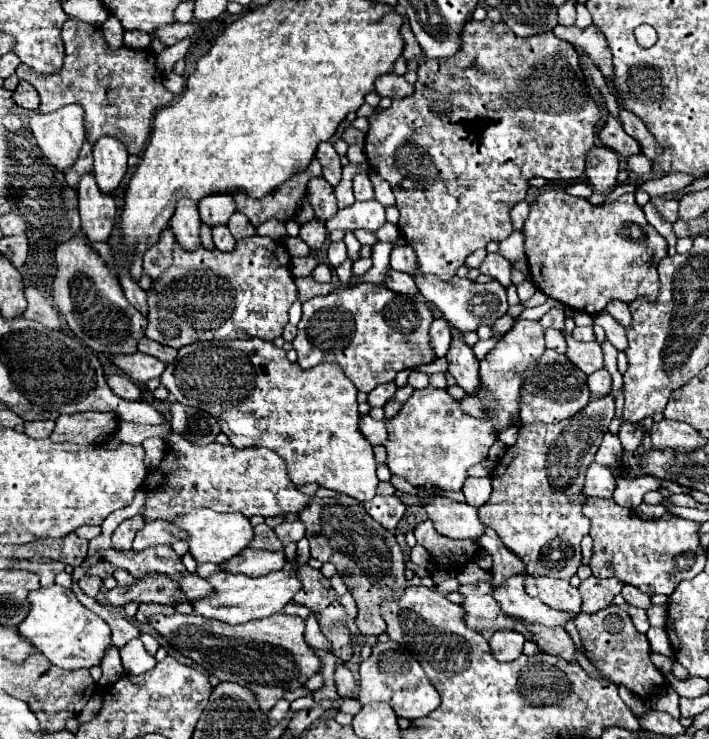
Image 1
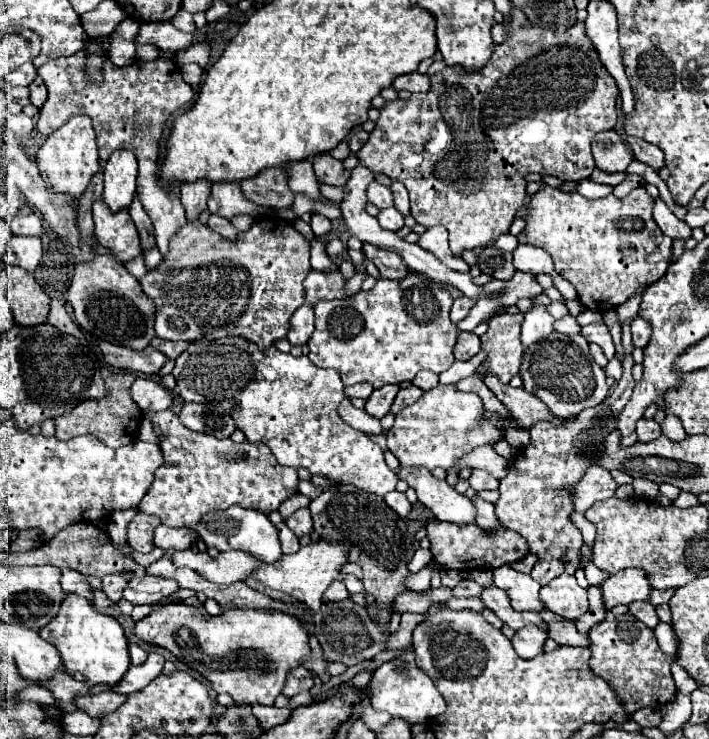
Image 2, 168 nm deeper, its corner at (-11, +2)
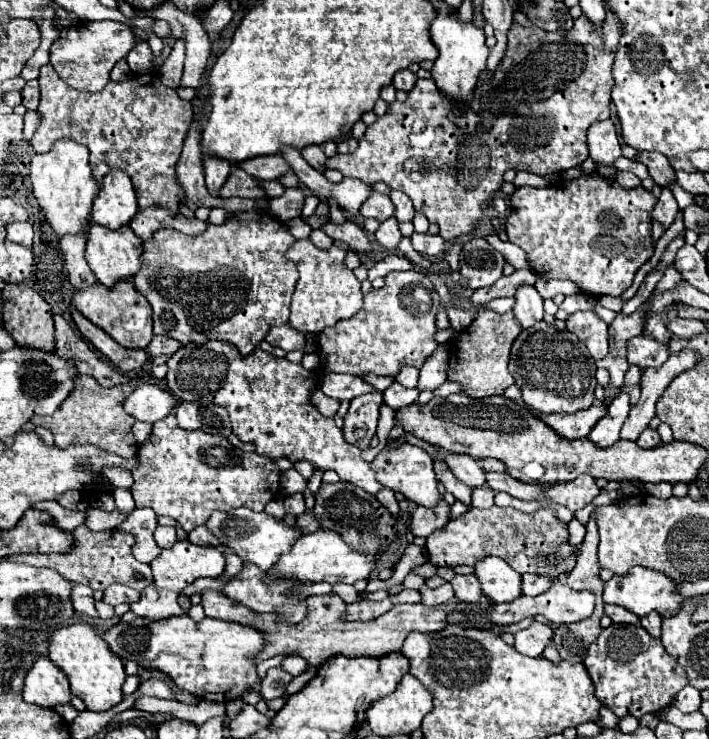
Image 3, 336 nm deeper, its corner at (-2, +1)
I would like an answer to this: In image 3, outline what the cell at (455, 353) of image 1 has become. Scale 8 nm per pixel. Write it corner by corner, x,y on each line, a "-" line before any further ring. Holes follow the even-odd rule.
594,404
586,410
574,412
574,414
538,414
536,418
546,422
554,432
558,432
562,438
584,438
590,434
594,424
606,414
606,408
600,404

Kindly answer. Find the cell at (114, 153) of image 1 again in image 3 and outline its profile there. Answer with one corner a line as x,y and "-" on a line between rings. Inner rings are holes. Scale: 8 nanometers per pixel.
110,170
100,184
100,192
92,206
92,220
106,228
120,228
128,224
138,212
136,192
124,170

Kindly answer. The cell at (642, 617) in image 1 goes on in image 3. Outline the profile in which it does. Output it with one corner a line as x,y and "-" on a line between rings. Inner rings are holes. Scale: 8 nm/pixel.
604,604
604,612
612,618
612,622
616,624
640,624
640,618
632,612
628,612
626,608
620,606
612,606
612,604

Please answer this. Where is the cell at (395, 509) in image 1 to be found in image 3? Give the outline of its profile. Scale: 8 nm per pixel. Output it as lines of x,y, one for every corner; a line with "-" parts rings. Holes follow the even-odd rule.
382,488
380,492
378,492
378,502
382,504
382,506
386,506
388,508
388,512
390,514
398,514
398,510
400,510
400,506
398,506
398,500
394,498
394,492
392,490
386,490
386,488

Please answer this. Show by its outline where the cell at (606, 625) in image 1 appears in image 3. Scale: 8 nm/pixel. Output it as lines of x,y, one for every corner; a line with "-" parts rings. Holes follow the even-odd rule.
612,624
600,632
600,636
588,646
584,666
596,686
596,698
610,708
616,716
642,718
648,712
658,712
672,704
674,696
688,684
686,672
676,660
666,654
660,640
652,638
642,626
-
632,630
632,632
630,632
-
630,690
632,702
626,708
616,706
616,696

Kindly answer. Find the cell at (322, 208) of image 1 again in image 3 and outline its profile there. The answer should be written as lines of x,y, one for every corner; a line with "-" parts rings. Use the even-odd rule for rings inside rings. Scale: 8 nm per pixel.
306,146
304,150
300,150
302,152
302,156
304,156
304,160
314,168
314,170
318,170
318,172
326,172
326,154
322,152
322,148
320,146

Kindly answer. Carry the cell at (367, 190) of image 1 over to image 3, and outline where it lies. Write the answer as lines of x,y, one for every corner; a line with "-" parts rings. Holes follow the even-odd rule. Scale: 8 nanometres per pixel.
372,192
370,198
362,204
360,214
364,218
376,218
378,222
382,222
382,220
386,220
386,218
390,218
394,214
394,206
392,206
392,202
390,202
388,196

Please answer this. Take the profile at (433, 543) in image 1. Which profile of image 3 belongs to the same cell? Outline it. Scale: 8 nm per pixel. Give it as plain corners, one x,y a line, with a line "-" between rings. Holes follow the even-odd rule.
472,508
450,520
446,526
434,530
426,538
426,552
428,560
434,566
448,566
454,568
458,564
474,566
478,560
486,556
498,556
506,560
518,574
544,574
550,578
558,578
560,574
568,574
574,566
572,552
574,548
566,542
568,540
568,526
556,520
554,510
542,508
532,514
524,514
514,508
486,508
478,510

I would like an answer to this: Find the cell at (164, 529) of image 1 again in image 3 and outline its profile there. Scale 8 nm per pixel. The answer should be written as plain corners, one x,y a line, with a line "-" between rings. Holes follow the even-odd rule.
158,526
154,530
154,540
160,548
170,548
176,542
176,530
170,526

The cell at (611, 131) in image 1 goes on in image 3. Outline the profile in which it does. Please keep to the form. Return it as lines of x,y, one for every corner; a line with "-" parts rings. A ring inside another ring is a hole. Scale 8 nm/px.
638,152
636,160
642,162
642,164
648,168
652,180
654,180
658,186
664,188
664,186
668,186
670,182
674,182
674,170
672,170
672,166
668,164
666,156
662,156
662,154
658,154
658,152

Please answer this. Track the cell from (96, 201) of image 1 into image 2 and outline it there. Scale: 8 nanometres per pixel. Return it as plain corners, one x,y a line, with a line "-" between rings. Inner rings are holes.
97,201
93,207
93,219
97,243
107,247
119,263
127,263
143,255
141,239
129,211
123,209
119,213
111,213
103,201

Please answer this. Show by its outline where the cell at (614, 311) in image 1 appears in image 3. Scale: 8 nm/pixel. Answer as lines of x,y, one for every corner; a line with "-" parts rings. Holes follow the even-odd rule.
634,336
630,342
626,342
626,356
628,362
636,366
662,366
668,358
668,348
648,336

